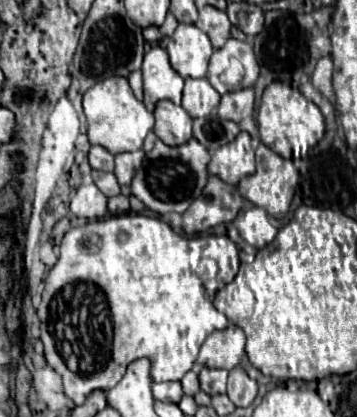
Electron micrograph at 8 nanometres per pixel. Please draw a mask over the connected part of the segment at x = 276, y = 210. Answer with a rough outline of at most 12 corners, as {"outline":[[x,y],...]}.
{"outline":[[256,149],[256,173],[238,191],[282,219],[300,179],[290,159]]}

